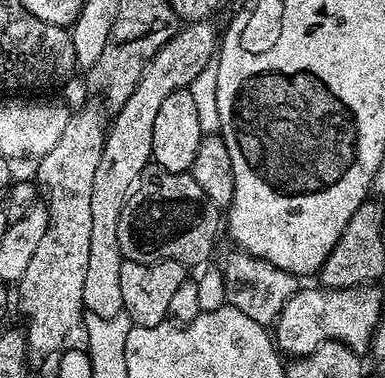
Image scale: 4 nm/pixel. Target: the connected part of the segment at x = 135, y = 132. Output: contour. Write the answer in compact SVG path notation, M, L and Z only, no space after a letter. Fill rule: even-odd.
M197 20L183 25L172 37L166 46L162 46L154 54L154 58L144 65L144 73L134 86L134 94L126 98L124 105L115 109L113 120L104 137L102 162L98 162L98 170L94 170L94 190L90 190L90 262L86 265L86 283L82 285L84 307L91 315L98 318L114 318L124 311L122 302L122 262L124 255L118 246L118 218L122 214L124 204L128 200L130 189L149 167L152 160L152 143L154 142L154 118L162 106L166 94L177 92L180 88L187 88L206 65L213 63L218 52L218 28L208 20Z

